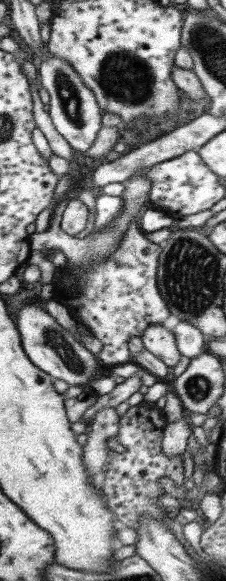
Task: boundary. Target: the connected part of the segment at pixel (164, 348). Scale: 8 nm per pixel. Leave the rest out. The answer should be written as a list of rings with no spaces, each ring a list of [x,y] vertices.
[[[162,324],[146,327],[140,338],[144,349],[160,359],[167,367],[173,367],[179,361],[180,353],[176,348],[174,335],[165,330]]]

